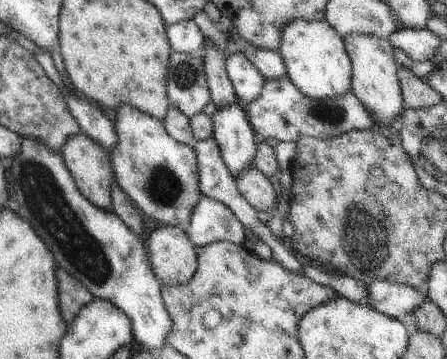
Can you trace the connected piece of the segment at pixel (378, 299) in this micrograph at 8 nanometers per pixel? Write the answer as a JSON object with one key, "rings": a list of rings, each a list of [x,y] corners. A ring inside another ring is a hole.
{"rings":[[[377,280],[368,286],[369,304],[382,314],[398,320],[413,314],[426,300],[417,288],[407,284],[392,284],[387,280]]]}

